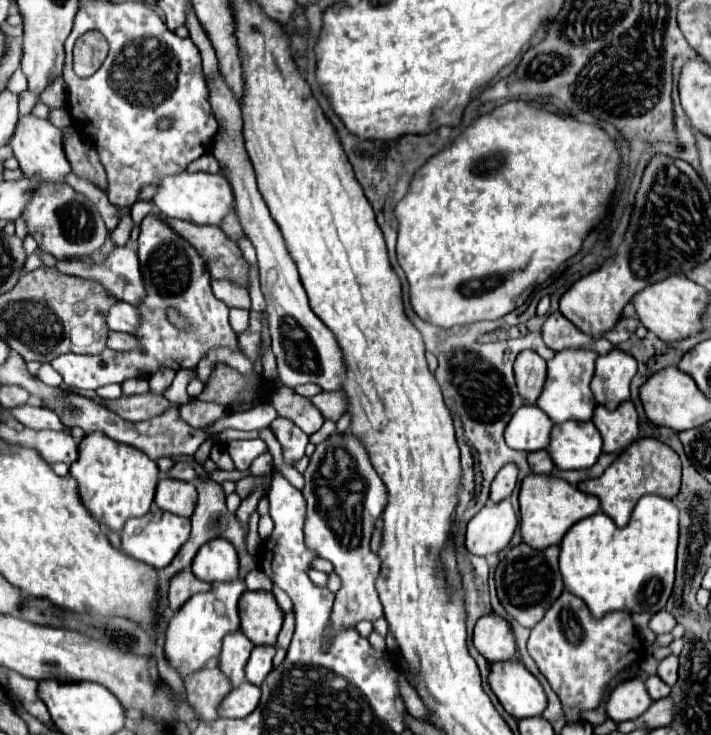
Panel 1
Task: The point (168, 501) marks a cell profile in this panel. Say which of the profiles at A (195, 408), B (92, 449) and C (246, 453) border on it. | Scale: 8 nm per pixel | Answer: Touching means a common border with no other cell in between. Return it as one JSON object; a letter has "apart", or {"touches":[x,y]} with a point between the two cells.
{"A":"apart","B":{"touches":[155,490]},"C":"apart"}

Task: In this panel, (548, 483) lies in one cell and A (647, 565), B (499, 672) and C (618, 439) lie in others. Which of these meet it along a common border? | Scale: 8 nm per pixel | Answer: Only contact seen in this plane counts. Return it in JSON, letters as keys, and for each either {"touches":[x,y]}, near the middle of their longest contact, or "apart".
{"A":{"touches":[575,523]},"B":"apart","C":"apart"}

